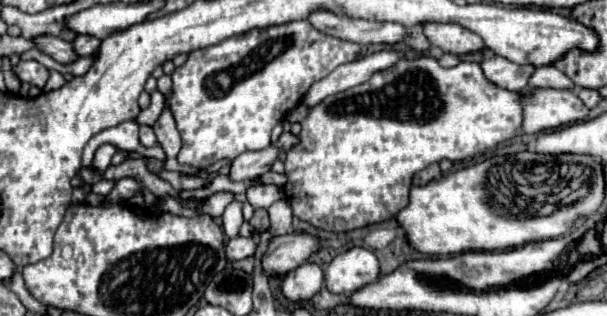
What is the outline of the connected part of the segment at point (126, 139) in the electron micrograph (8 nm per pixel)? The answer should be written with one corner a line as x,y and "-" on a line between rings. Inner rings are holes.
122,122
114,128
106,128
104,132
98,132
96,136
92,136
92,140
86,144
84,148
84,156
82,156
82,164
84,168
88,168
92,164
92,156
96,152
98,146
102,144
114,144
116,148
122,150
130,150
130,152
138,152
140,156
148,156
148,158
160,158
166,160
164,150
160,144
156,144
154,148
144,148
138,140
138,124
136,122

